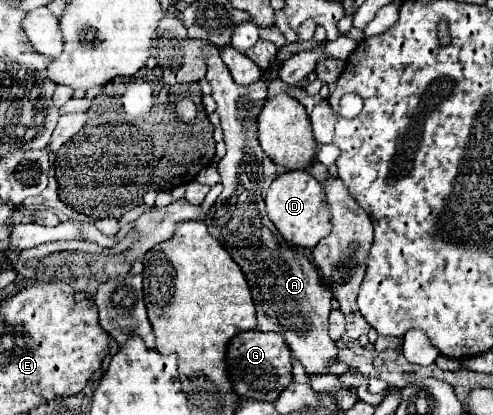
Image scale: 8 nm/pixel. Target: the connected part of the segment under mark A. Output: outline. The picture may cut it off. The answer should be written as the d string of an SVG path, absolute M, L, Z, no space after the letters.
M207 43L207 47L203 51L207 53L207 77L205 79L213 87L213 99L217 101L217 113L221 117L221 127L223 127L225 145L227 145L225 157L217 163L221 183L223 183L225 189L219 195L219 199L215 201L215 205L209 207L203 221L209 227L209 233L231 253L233 261L245 273L249 287L251 287L251 293L253 293L255 307L257 307L257 329L281 333L285 337L285 341L289 343L293 357L301 359L307 375L325 375L325 373L329 373L329 363L335 361L337 353L339 353L339 349L335 347L335 341L329 337L329 313L331 313L333 293L331 293L329 287L325 287L315 265L311 265L305 255L295 251L295 247L289 245L279 235L277 227L269 221L267 211L265 211L265 199L263 199L265 177L263 177L263 171L261 171L261 161L265 159L265 153L263 153L263 149L257 141L257 117L259 117L259 113L261 113L261 109L267 101L267 91L269 91L267 73L269 73L269 69L263 73L263 77L257 83L253 83L249 87L241 87L231 79L231 73L227 71L225 63L221 61L217 47Z

